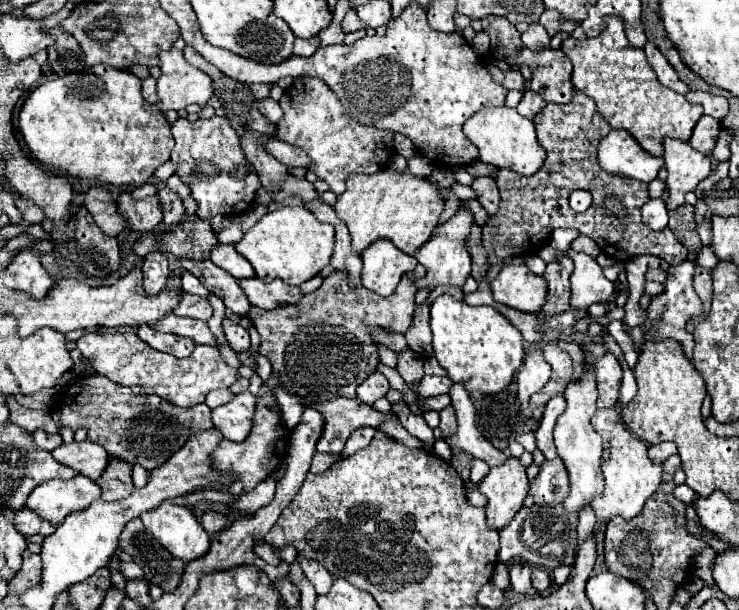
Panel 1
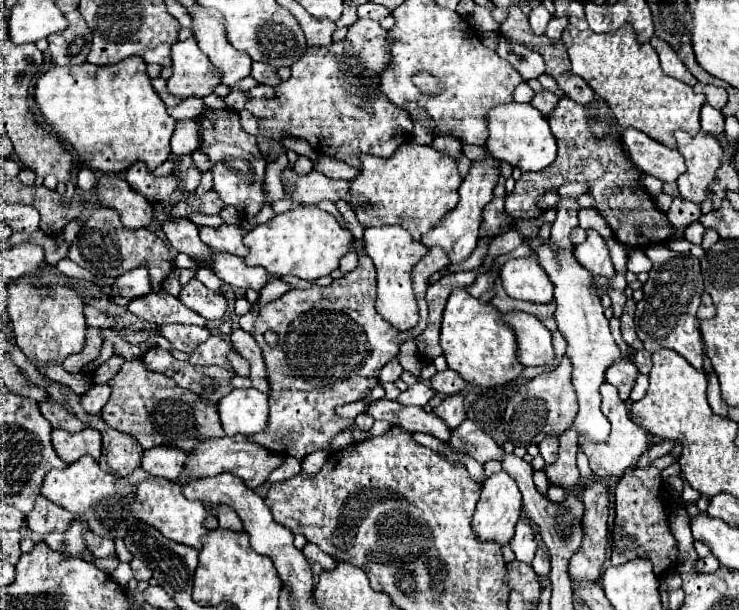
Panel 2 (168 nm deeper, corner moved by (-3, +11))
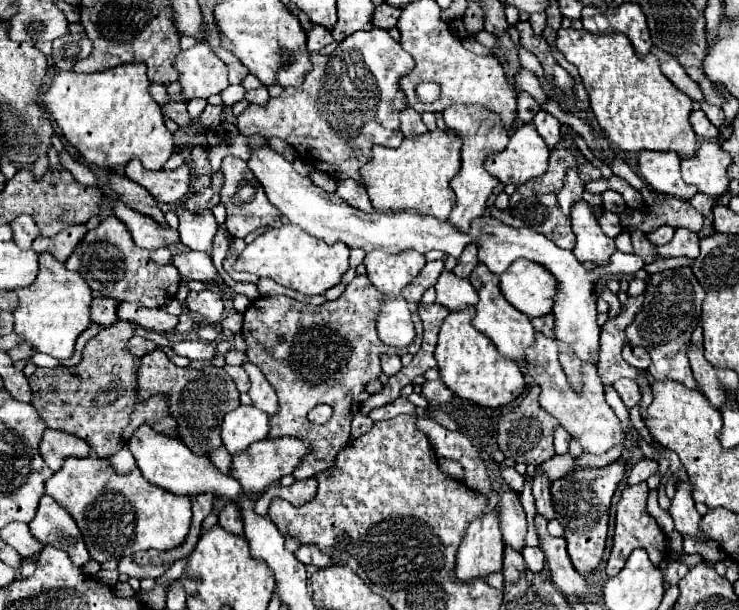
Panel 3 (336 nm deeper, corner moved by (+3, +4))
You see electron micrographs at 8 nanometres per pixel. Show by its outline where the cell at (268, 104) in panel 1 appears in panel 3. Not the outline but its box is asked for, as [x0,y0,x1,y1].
[246,87,270,105]

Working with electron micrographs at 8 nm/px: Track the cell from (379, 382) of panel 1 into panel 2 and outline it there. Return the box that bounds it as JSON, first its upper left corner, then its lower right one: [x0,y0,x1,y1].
[378,360,402,384]

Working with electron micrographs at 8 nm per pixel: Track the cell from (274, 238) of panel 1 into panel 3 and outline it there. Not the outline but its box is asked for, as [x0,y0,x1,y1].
[232,223,350,295]

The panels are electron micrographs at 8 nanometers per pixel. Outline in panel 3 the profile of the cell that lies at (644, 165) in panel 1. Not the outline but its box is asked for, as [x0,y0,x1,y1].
[638,151,698,199]

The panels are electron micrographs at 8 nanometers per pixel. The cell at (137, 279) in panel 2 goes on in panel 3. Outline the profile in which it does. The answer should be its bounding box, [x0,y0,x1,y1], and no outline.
[90,297,118,327]

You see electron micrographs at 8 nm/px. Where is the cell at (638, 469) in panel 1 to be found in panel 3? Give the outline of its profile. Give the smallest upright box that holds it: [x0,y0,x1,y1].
[524,333,626,453]

